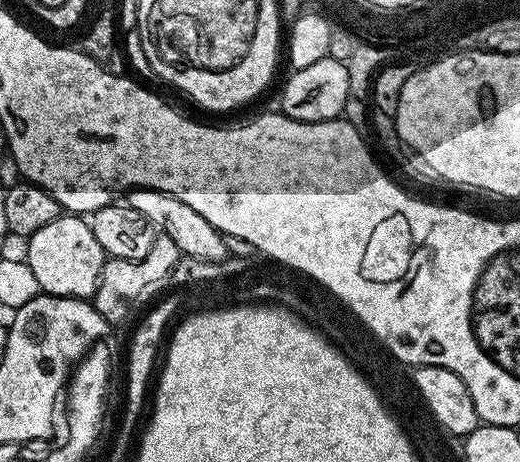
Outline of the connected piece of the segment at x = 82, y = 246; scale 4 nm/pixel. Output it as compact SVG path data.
M70 212L60 213L59 218L45 224L45 228L37 228L37 232L26 239L25 246L25 261L37 276L42 293L55 298L94 299L105 255L86 217Z

